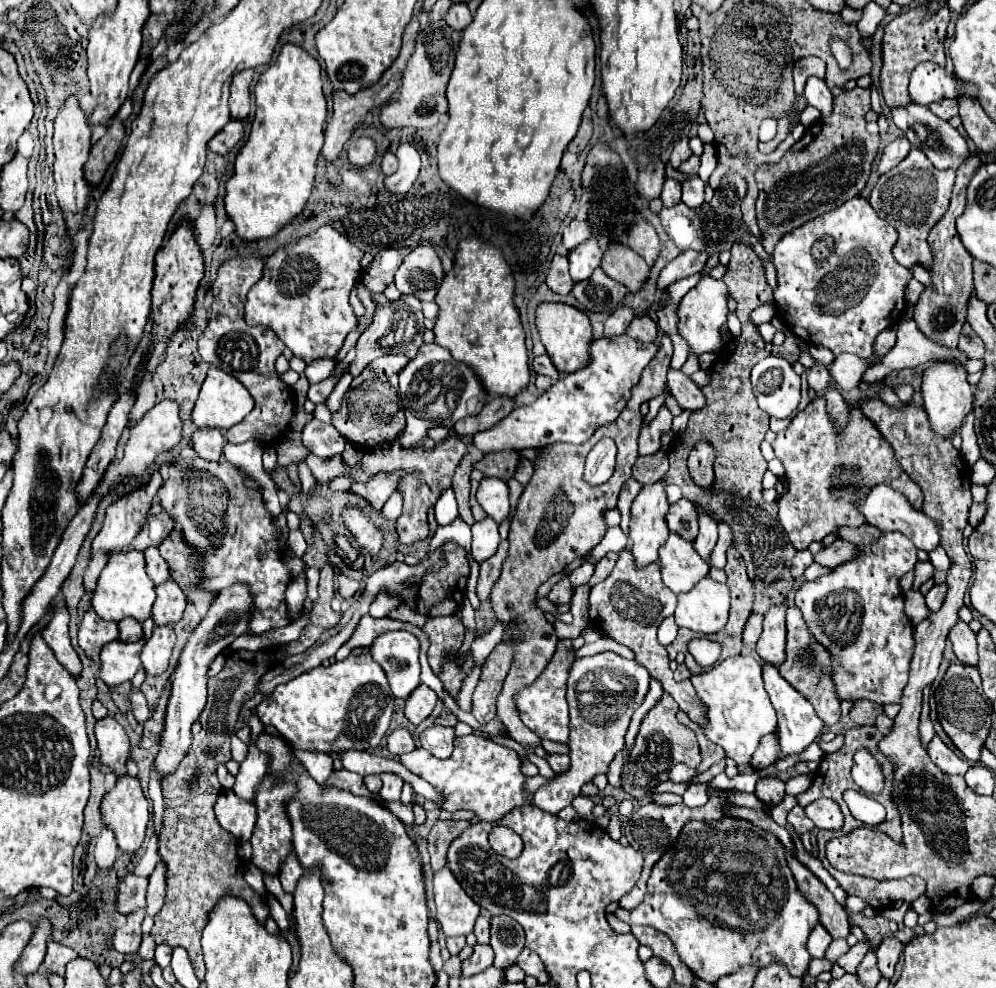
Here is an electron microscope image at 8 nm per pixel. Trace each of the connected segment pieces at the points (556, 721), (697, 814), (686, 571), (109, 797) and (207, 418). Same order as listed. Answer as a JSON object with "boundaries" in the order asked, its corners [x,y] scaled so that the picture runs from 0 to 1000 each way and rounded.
{"boundaries":[[[[571,648],[561,650],[559,660],[557,660],[555,668],[551,670],[551,674],[547,676],[547,680],[531,696],[525,696],[517,704],[525,733],[531,739],[535,739],[539,745],[559,749],[559,751],[569,751],[571,749],[571,721],[569,721],[569,709],[567,709],[567,698],[569,698],[567,688],[571,684],[571,672],[575,668],[577,668],[577,664],[575,664],[573,650]]],[[[724,802],[712,806],[712,812],[710,812],[708,816],[704,816],[704,818],[692,818],[692,816],[688,816],[688,814],[660,816],[660,814],[654,814],[654,812],[652,812],[652,814],[648,814],[648,816],[644,816],[640,822],[634,824],[634,828],[628,832],[626,844],[628,844],[628,848],[632,850],[632,854],[634,854],[636,858],[640,858],[640,860],[648,866],[648,879],[646,879],[644,889],[642,889],[642,893],[638,895],[638,899],[636,899],[632,905],[628,905],[626,909],[621,909],[621,917],[623,917],[623,919],[636,921],[638,917],[644,915],[644,911],[646,911],[646,907],[648,907],[648,903],[650,903],[650,891],[652,891],[652,885],[654,885],[656,874],[668,864],[668,860],[676,854],[676,850],[680,850],[680,846],[682,846],[684,838],[688,836],[688,832],[692,832],[692,830],[722,830],[722,828],[728,828],[728,824],[724,822],[724,816],[732,814],[732,810],[724,810],[724,806],[726,806]]],[[[676,540],[664,553],[662,571],[668,593],[674,595],[678,601],[692,599],[704,585],[712,581],[712,573],[698,559],[696,549]]],[[[128,783],[117,787],[117,794],[103,806],[101,822],[123,862],[132,864],[144,854],[150,832],[150,812],[140,787]]],[[[212,372],[196,407],[192,425],[200,433],[228,435],[252,415],[254,403],[248,393],[228,377]]]]}

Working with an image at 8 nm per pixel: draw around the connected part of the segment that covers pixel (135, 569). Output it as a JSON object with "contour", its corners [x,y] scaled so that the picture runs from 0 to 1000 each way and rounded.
{"contour":[[[128,557],[128,559],[115,559],[107,573],[103,575],[95,599],[91,603],[91,615],[97,619],[97,623],[101,623],[103,628],[115,628],[119,630],[126,623],[136,626],[138,630],[146,630],[152,623],[152,613],[156,607],[156,599],[154,599],[154,587],[148,583],[146,579],[146,567],[144,567],[144,559],[138,557]]]}

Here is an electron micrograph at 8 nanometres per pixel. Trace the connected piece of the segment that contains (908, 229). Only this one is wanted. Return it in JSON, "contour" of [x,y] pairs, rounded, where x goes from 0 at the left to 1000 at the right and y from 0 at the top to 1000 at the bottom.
{"contour":[[[917,150],[905,166],[885,176],[885,180],[881,182],[879,190],[874,192],[872,204],[885,219],[889,219],[889,223],[893,223],[899,229],[903,239],[901,247],[897,249],[897,259],[905,269],[913,271],[917,267],[927,267],[929,271],[935,271],[937,259],[931,247],[931,239],[953,211],[957,184],[959,172],[941,172],[935,166],[935,162],[921,150]]]}

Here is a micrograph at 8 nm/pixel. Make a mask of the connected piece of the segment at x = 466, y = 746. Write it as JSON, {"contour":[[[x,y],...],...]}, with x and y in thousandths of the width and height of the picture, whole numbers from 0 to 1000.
{"contour":[[[471,743],[457,747],[455,763],[447,769],[441,769],[429,759],[421,757],[405,763],[401,771],[407,773],[415,783],[435,794],[441,802],[445,802],[447,804],[445,820],[451,822],[475,820],[477,826],[483,830],[501,830],[515,818],[529,814],[525,804],[527,785],[523,783],[523,769],[519,761],[483,745]]]}

